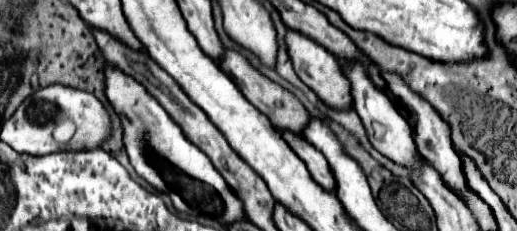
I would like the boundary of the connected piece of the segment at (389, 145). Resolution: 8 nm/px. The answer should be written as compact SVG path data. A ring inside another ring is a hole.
M347 64L347 66L343 66L343 72L351 82L355 112L359 114L373 148L377 152L381 152L383 156L387 156L389 160L393 160L395 164L407 168L409 174L415 174L423 166L423 160L417 152L417 146L413 142L413 134L409 130L407 120L399 114L397 106L389 98L385 98L385 94L381 90L377 90L377 86L373 86L373 82L369 80L369 76L365 74L365 68L361 64Z

